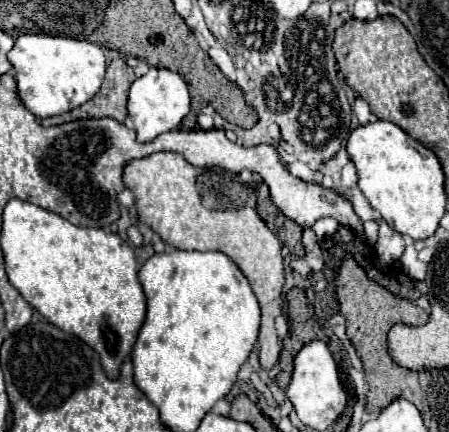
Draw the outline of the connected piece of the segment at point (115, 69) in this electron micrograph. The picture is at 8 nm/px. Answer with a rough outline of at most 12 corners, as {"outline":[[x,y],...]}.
{"outline":[[124,59],[110,61],[100,93],[44,127],[76,119],[126,117],[128,87],[136,79]]}

